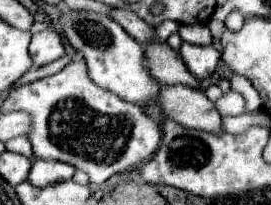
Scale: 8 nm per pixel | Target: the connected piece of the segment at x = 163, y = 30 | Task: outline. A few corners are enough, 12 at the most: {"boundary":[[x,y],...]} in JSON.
{"boundary":[[166,20],[155,29],[158,39],[166,42],[178,32],[179,23]]}

